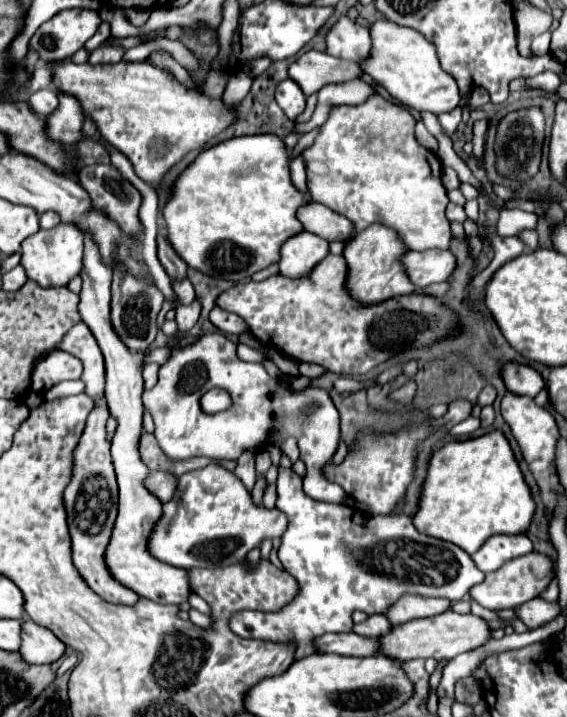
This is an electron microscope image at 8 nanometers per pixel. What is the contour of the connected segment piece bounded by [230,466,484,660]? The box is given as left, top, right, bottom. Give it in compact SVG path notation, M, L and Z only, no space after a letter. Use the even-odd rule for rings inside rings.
M282 466L278 468L278 482L276 482L276 486L278 486L276 508L280 508L282 512L286 512L286 514L288 514L288 520L290 520L290 522L288 522L288 530L286 530L284 536L282 536L282 546L280 546L280 550L278 550L278 558L280 558L284 570L296 578L296 582L298 582L298 594L296 594L296 598L292 598L292 602L288 602L280 612L236 612L236 614L232 616L232 620L230 620L230 628L232 628L232 632L240 634L242 638L260 638L260 640L270 640L270 642L280 642L280 644L292 644L292 646L294 646L294 660L298 660L298 658L306 658L306 656L318 654L318 646L316 646L314 640L320 638L322 634L328 634L328 632L352 632L354 622L352 622L350 614L352 614L354 610L362 610L362 612L366 612L368 616L372 616L372 614L386 614L386 612L390 610L390 606L392 606L400 596L404 596L404 594L436 596L436 598L448 598L448 600L452 600L452 602L458 602L458 600L462 600L464 596L468 596L468 590L470 590L472 586L476 586L478 582L484 580L484 574L474 566L472 558L470 558L464 550L460 550L456 544L444 542L444 540L440 540L440 538L432 538L432 536L428 536L428 534L420 534L420 532L414 528L412 520L410 520L406 514L404 514L404 516L398 516L398 518L396 518L396 516L380 516L380 522L370 522L370 524L366 526L366 514L364 514L364 512L356 512L352 506L330 504L330 502L320 502L320 500L308 498L308 496L304 494L304 488L302 488L302 478L300 478L292 468L282 468ZM388 542L402 542L402 552L400 552L400 556L404 556L404 562L402 562L402 560L386 560L386 562L384 562L382 558L376 558L380 550L382 550L382 552L388 552L388 550L386 550L386 548L390 548Z

